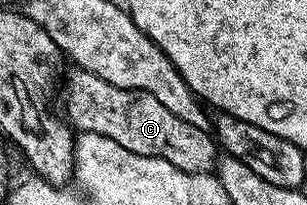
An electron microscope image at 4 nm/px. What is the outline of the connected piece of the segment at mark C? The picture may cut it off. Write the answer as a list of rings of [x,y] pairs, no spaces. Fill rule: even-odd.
[[[73,68],[69,79],[65,82],[65,114],[70,127],[82,134],[98,134],[115,140],[127,152],[135,152],[144,158],[162,158],[175,168],[192,174],[208,174],[216,167],[219,161],[219,146],[214,135],[209,130],[195,128],[195,124],[187,124],[187,120],[179,120],[175,112],[166,108],[160,100],[155,100],[151,92],[142,90],[128,90],[127,88],[115,88],[115,84],[107,84],[107,80],[99,80],[91,72],[80,68]]]

